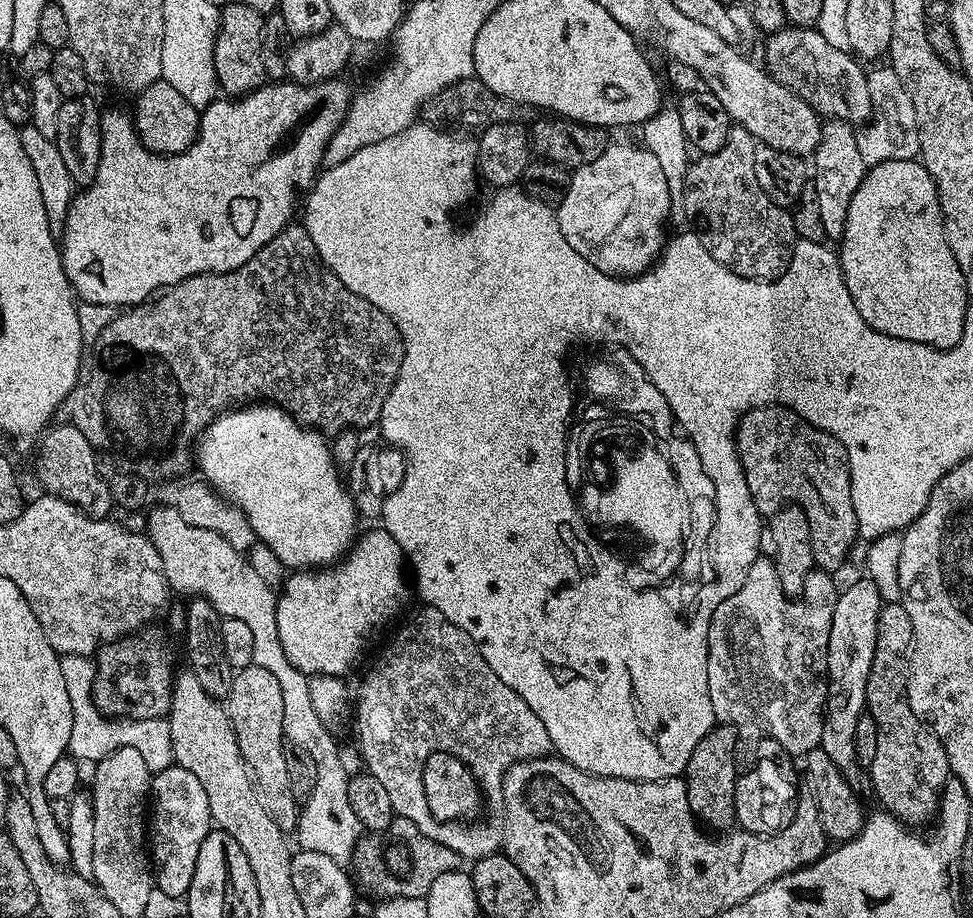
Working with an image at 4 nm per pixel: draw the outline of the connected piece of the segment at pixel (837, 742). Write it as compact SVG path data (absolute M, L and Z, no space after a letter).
M861 576L837 593L834 615L831 618L830 642L827 643L828 696L823 712L824 724L820 748L838 766L847 784L861 798L871 797L872 778L859 770L857 750L854 746L855 727L867 709L866 681L873 666L874 647L877 645L878 614L884 601L872 579Z

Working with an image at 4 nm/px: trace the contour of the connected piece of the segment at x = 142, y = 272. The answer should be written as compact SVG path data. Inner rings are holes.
M344 78L323 80L317 84L298 84L295 82L266 82L261 88L255 88L239 98L217 98L200 112L200 134L188 147L187 152L179 152L173 156L159 156L138 138L132 117L127 111L112 108L101 111L100 133L102 134L102 150L98 162L98 174L92 184L77 191L72 197L72 205L66 214L66 222L62 239L59 241L60 257L66 270L66 278L72 284L73 293L86 303L107 304L111 306L135 306L145 303L155 297L161 290L167 290L172 285L182 282L191 276L205 276L207 272L229 272L254 258L258 250L270 238L274 238L283 228L293 223L295 214L307 197L316 177L321 171L326 146L330 138L342 126L348 108L352 105L354 88L344 81Z

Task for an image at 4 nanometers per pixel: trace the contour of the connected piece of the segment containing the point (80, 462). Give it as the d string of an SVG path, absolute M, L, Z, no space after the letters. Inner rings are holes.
M57 424L57 428L49 427L39 441L41 444L40 453L36 456L36 476L44 487L41 489L49 496L57 496L70 502L87 516L107 517L111 513L108 511L113 511L114 505L101 469L96 469L97 449L92 447L86 434L82 434L82 430L78 430L73 424Z

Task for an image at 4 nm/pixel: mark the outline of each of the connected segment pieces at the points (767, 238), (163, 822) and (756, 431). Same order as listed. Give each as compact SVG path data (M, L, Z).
M736 126L728 133L728 141L717 152L697 155L688 165L682 203L684 216L696 231L693 232L695 239L700 240L702 246L706 246L706 250L710 250L715 260L747 280L767 282L777 280L792 263L792 248L796 245L798 237L791 211L774 203L764 193L762 186L758 186L758 178L754 178L754 150L757 143L745 128Z
M175 762L153 775L150 789L150 859L154 865L155 887L160 888L162 894L171 894L173 898L187 897L190 882L194 882L198 850L202 850L202 842L213 828L210 802L206 802L206 790L202 790L202 782L198 782L197 776Z
M769 406L766 408L748 408L741 415L736 426L736 453L746 478L746 486L750 486L750 498L761 517L771 518L785 507L786 502L799 504L810 522L810 538L812 553L816 559L815 567L820 570L833 570L844 564L852 543L857 543L858 529L854 502L850 498L852 483L850 482L850 466L844 444L837 436L823 427L815 428L807 424L805 417L791 408Z

